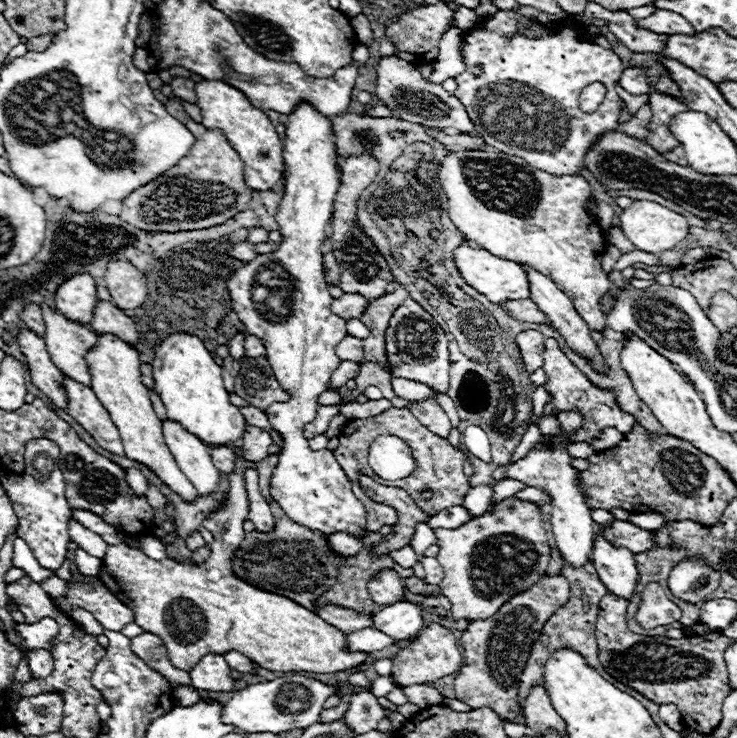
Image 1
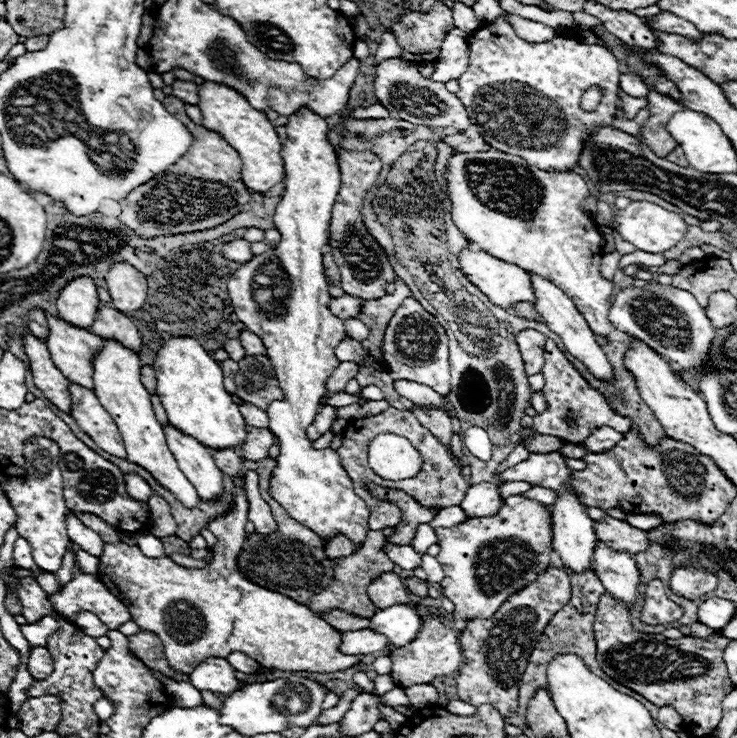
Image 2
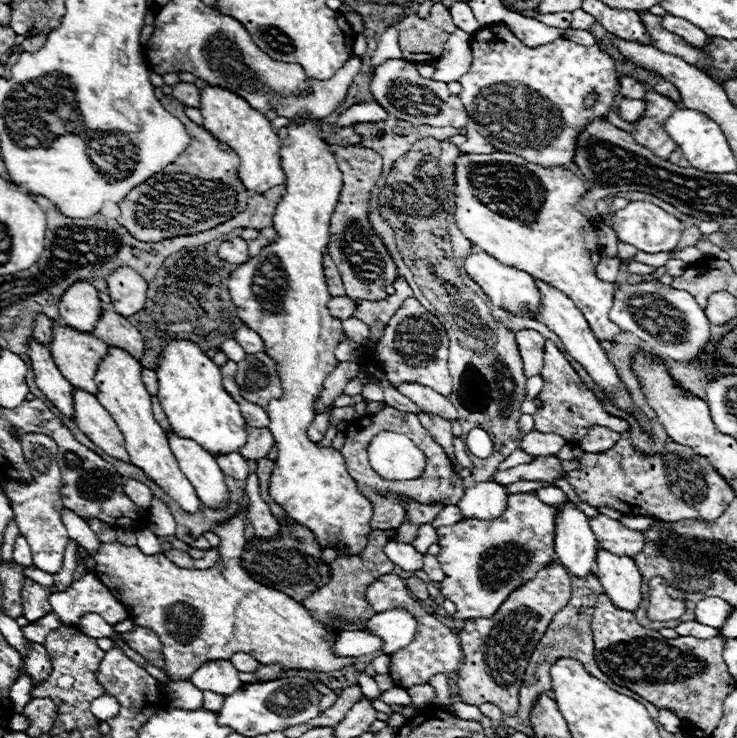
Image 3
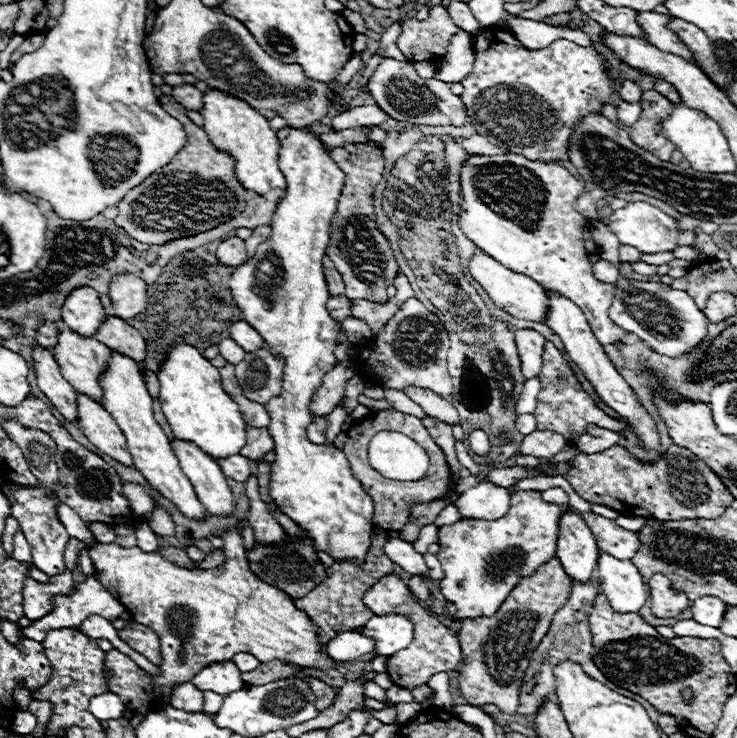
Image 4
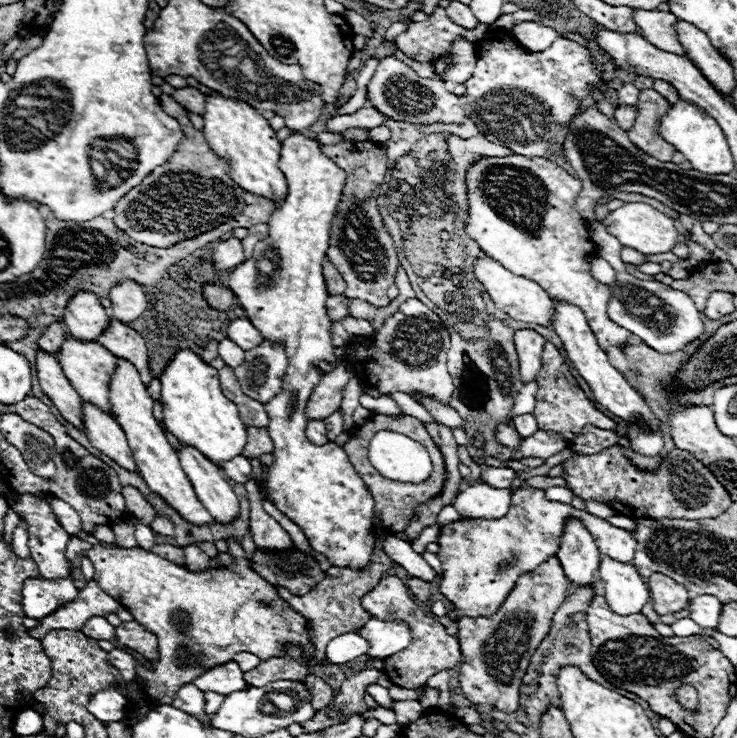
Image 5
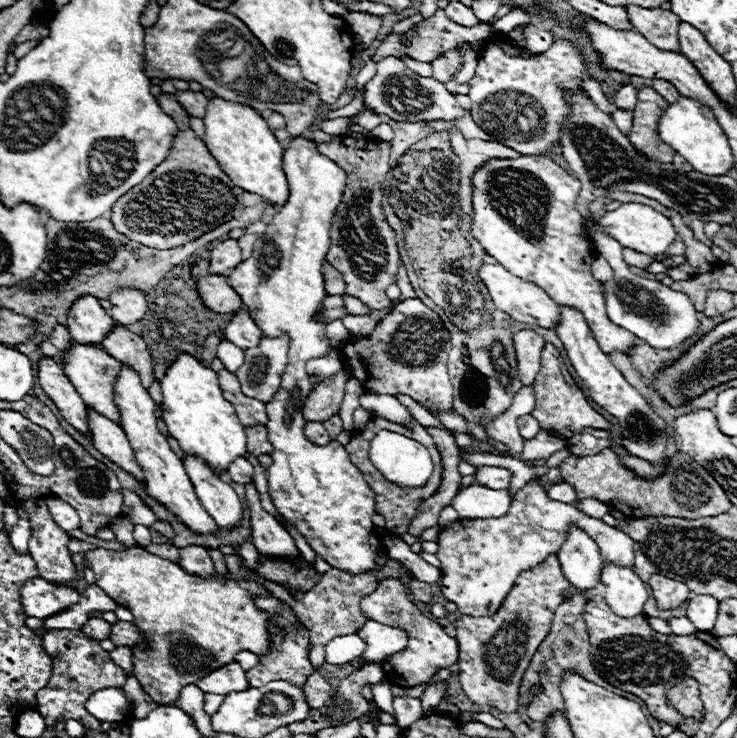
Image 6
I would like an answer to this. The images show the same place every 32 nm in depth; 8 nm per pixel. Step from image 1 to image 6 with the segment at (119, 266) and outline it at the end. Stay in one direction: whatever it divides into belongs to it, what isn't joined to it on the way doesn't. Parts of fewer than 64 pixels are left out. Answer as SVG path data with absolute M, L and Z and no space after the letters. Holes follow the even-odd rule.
M126 288L126 290L118 290L110 296L112 302L112 310L110 316L114 322L128 326L128 324L136 324L144 318L148 306L146 306L146 298L144 294L140 294L138 290Z

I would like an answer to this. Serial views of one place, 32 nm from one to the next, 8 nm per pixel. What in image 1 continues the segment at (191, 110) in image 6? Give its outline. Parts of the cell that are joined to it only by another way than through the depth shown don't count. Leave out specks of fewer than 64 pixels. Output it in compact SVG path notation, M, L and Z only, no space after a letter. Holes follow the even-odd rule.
M174 78L174 80L170 82L170 86L172 86L174 96L178 96L178 98L182 98L182 100L186 100L186 102L196 104L196 84L194 84L192 80Z

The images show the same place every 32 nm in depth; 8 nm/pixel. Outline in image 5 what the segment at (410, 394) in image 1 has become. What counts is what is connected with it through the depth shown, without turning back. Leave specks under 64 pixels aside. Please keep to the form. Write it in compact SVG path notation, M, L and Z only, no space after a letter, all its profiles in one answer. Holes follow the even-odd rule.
M422 398L418 402L422 406L426 406L426 410L430 412L430 416L436 422L440 422L440 424L444 424L448 428L462 428L464 430L464 420L460 418L460 414L454 408L444 408L444 406L440 406L440 402L436 402L432 398Z

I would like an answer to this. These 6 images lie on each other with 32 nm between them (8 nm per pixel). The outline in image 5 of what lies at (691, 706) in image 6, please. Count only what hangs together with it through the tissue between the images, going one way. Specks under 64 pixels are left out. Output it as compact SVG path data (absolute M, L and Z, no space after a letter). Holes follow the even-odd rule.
M682 684L676 690L676 700L684 710L696 710L698 708L698 692L692 684Z

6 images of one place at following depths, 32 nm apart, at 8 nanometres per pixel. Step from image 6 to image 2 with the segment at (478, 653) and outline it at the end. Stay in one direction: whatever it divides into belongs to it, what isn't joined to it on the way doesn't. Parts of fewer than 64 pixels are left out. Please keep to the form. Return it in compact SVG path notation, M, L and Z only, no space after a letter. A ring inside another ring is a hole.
M548 568L538 574L534 582L518 590L500 606L490 620L468 620L460 634L464 650L464 666L458 670L456 688L458 698L472 706L492 704L502 716L516 716L518 712L518 684L516 676L524 674L528 658L548 626L550 618L570 600L570 580L564 568Z

